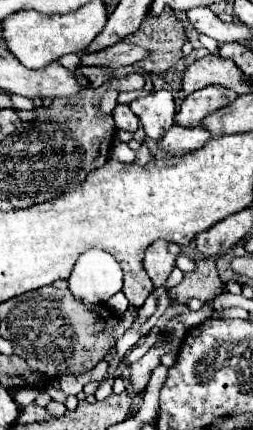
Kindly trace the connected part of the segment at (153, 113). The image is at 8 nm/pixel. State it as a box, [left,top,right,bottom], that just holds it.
[129,90,175,140]

